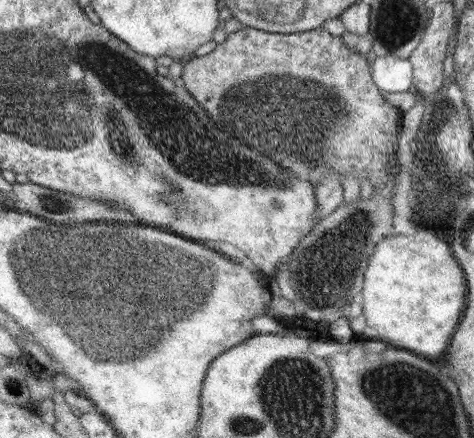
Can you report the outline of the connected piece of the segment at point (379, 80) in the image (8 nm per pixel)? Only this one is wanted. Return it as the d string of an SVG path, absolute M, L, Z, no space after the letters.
M392 54L378 56L371 61L371 74L375 86L382 92L407 92L412 90L412 64L408 59Z

